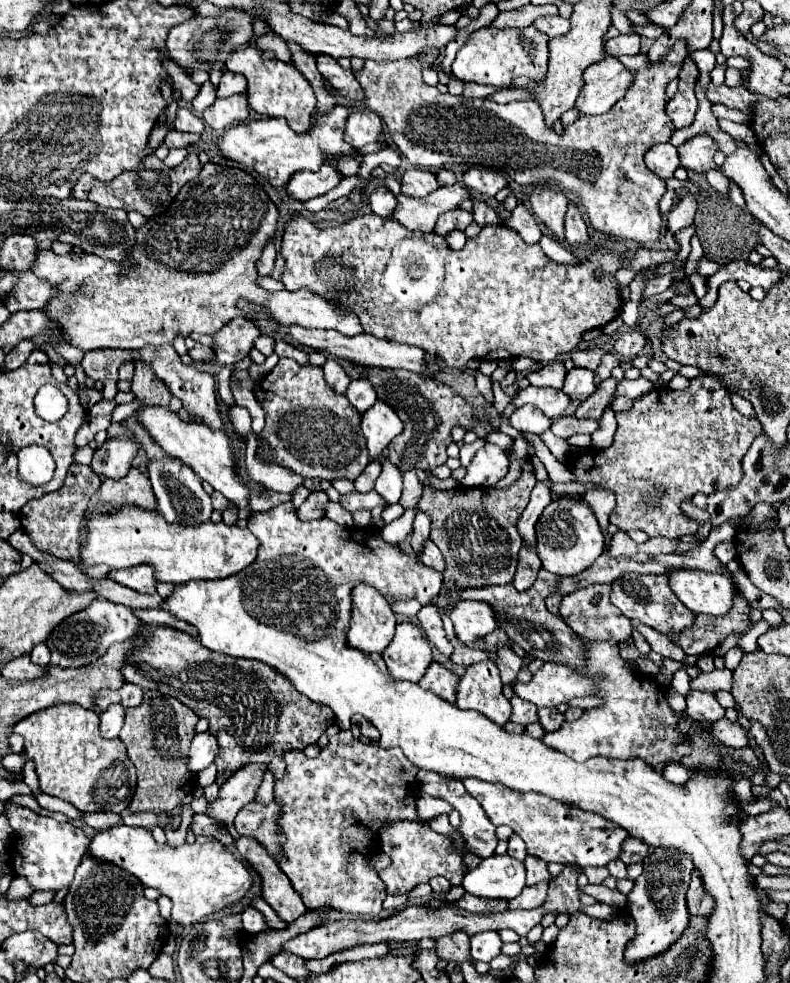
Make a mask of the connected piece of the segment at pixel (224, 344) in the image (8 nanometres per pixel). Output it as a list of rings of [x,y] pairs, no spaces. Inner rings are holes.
[[[232,319],[232,323],[226,323],[212,339],[214,339],[214,363],[222,365],[234,365],[242,361],[250,349],[254,347],[256,337],[260,335],[260,329],[250,323],[248,319]]]

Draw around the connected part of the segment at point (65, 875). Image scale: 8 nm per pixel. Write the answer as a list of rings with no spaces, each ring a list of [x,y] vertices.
[[[6,803],[4,811],[14,829],[14,847],[10,849],[10,867],[14,873],[26,877],[36,891],[60,891],[62,887],[68,887],[76,867],[82,863],[88,835],[74,823],[60,823],[48,815],[38,815],[28,807]]]

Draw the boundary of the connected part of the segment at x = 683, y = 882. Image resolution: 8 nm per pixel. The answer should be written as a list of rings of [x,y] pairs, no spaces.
[[[650,851],[644,859],[644,871],[628,893],[628,909],[636,921],[636,935],[626,947],[624,961],[636,965],[666,953],[688,929],[686,891],[690,883],[692,861],[676,855],[676,851]]]

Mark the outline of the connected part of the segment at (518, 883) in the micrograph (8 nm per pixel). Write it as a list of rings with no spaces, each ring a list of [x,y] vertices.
[[[492,855],[466,873],[462,887],[466,893],[484,899],[514,899],[524,889],[524,863],[510,855]]]

